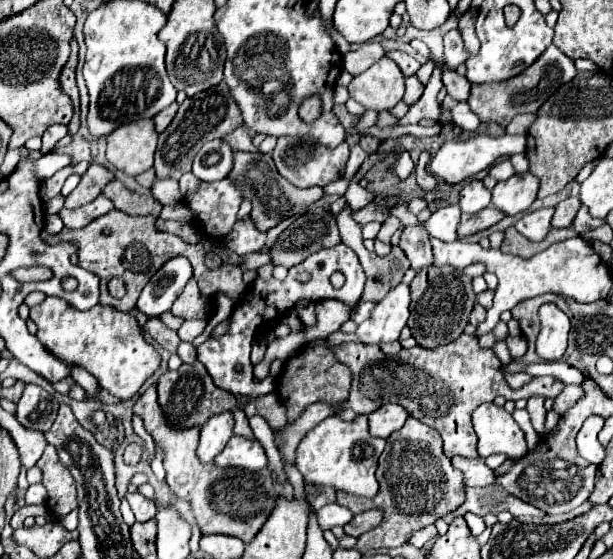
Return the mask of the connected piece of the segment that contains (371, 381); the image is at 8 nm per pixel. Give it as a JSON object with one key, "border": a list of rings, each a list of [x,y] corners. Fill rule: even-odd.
{"border":[[[462,335],[458,341],[452,341],[450,345],[440,345],[438,349],[402,349],[394,357],[384,355],[380,347],[376,345],[364,345],[364,343],[342,343],[342,345],[330,345],[328,339],[314,339],[310,341],[315,345],[328,345],[336,359],[352,369],[352,389],[348,397],[348,407],[356,413],[368,415],[370,411],[376,411],[378,407],[386,403],[398,403],[402,405],[410,417],[434,427],[442,439],[444,439],[444,453],[448,457],[478,457],[476,451],[476,433],[472,425],[472,413],[478,405],[486,401],[494,401],[500,393],[502,385],[502,397],[506,399],[530,399],[536,395],[542,397],[558,397],[558,393],[564,389],[564,383],[554,377],[534,377],[528,385],[514,391],[506,385],[500,361],[494,355],[492,349],[482,349],[478,345],[478,339],[472,335]]]}

